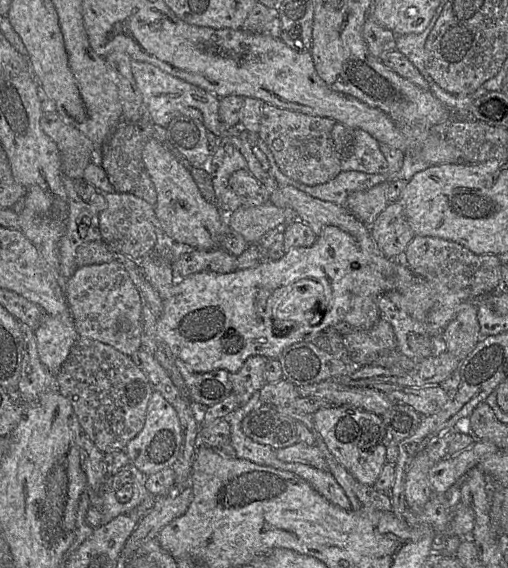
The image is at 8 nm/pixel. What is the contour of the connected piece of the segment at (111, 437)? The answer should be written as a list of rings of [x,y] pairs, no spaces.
[[[79,337],[60,370],[55,375],[57,390],[68,399],[82,428],[82,432],[102,452],[124,450],[127,443],[143,429],[149,399],[153,389],[143,371],[132,358],[110,345]]]

